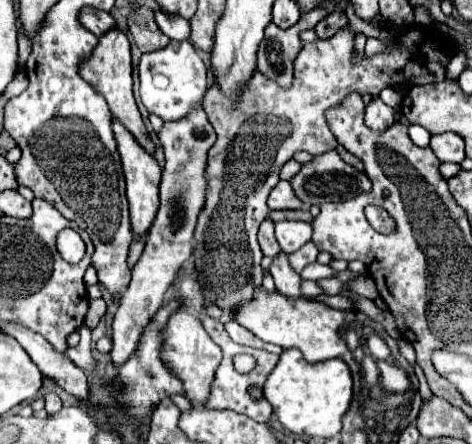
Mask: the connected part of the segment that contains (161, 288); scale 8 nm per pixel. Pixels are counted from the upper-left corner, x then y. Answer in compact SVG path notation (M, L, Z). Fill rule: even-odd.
M200 108L200 112L194 112L192 116L186 116L176 124L164 124L158 138L166 154L166 166L160 182L160 208L150 228L150 238L144 246L144 252L132 268L132 282L122 294L118 312L112 322L110 356L116 368L120 368L136 350L144 326L148 324L152 314L164 304L166 290L172 286L180 266L192 254L192 236L206 194L206 160L210 146L216 142L216 132L210 126L208 116Z

